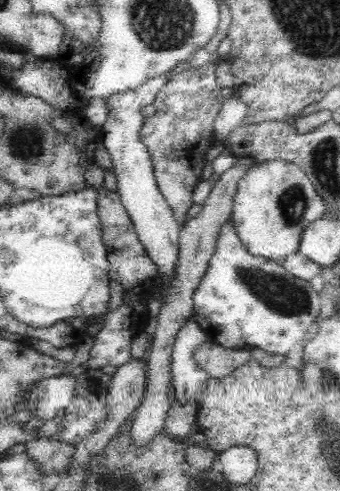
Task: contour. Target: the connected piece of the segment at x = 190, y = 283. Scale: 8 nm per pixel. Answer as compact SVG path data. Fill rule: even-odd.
M238 158L237 163L227 169L213 183L211 193L202 205L201 211L195 219L186 221L179 235L179 258L177 261L177 273L173 274L172 285L166 293L166 300L160 308L157 316L157 329L150 345L149 361L147 361L146 371L146 392L143 401L136 408L135 413L130 419L128 428L129 437L133 439L133 445L145 445L157 434L167 433L165 431L165 418L171 409L174 401L171 395L170 363L172 360L172 346L175 342L177 333L187 315L193 314L193 293L195 287L199 285L201 277L208 269L209 261L215 254L216 241L221 235L222 225L230 220L232 213L232 203L235 198L239 180L245 172L256 161L251 158Z

